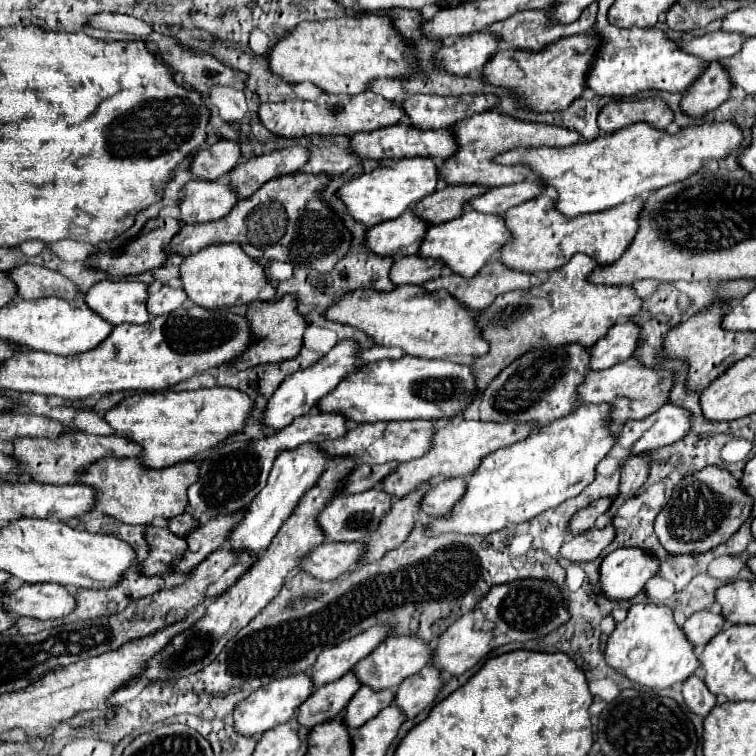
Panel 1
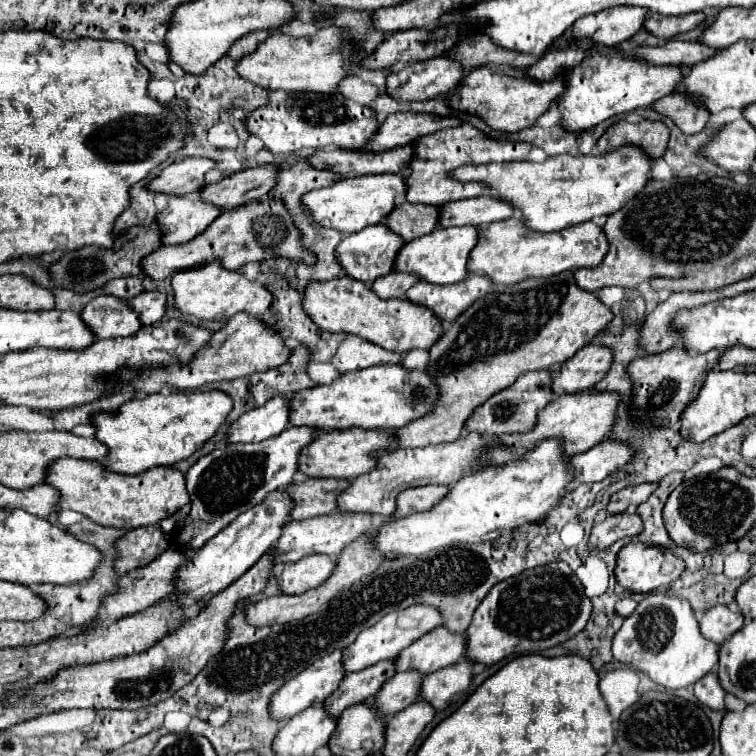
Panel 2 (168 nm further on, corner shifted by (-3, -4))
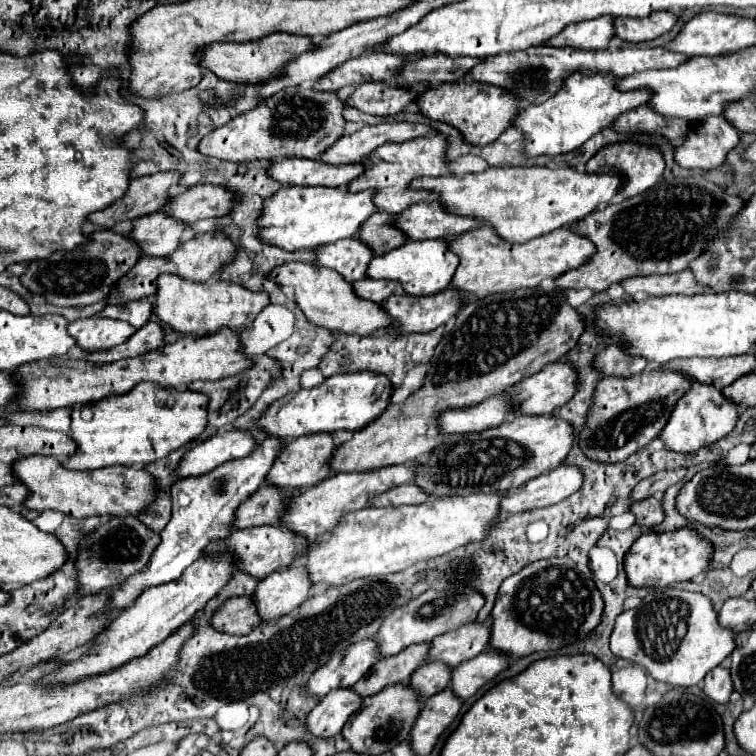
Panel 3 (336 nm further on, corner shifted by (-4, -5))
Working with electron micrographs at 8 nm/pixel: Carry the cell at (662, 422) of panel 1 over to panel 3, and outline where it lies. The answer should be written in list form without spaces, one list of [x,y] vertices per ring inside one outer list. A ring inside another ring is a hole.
[[[559,465],[553,471],[547,471],[545,475],[531,479],[529,483],[521,485],[519,489],[509,491],[501,499],[501,511],[499,515],[511,515],[521,511],[531,511],[537,507],[549,507],[559,503],[561,499],[569,497],[571,493],[579,491],[581,487],[581,471],[575,467]]]

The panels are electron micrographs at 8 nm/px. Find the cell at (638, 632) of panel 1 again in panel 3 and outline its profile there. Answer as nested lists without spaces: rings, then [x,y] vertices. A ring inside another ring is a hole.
[[[675,587],[653,589],[641,599],[637,609],[623,611],[611,633],[611,651],[647,669],[653,679],[673,687],[699,685],[703,677],[717,667],[735,649],[735,633],[719,625],[711,599],[703,593],[691,593]]]

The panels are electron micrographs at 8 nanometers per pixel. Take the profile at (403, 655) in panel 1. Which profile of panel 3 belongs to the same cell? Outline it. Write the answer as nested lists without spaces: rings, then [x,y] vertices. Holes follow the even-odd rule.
[[[479,621],[467,623],[455,631],[439,635],[431,641],[431,655],[429,659],[443,661],[451,667],[457,667],[463,661],[473,659],[481,651],[489,647],[491,627]]]

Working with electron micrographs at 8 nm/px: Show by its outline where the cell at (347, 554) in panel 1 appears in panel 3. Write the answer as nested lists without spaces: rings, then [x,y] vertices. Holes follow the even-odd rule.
[[[293,567],[293,571],[283,569],[261,579],[251,599],[261,623],[269,623],[295,611],[309,597],[309,589],[301,567]]]

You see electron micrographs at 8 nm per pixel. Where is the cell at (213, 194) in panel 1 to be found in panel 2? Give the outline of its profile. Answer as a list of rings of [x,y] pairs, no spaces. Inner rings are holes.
[[[170,196],[168,206],[158,214],[164,244],[182,244],[204,232],[220,216],[220,208],[202,198],[190,200],[184,196]]]

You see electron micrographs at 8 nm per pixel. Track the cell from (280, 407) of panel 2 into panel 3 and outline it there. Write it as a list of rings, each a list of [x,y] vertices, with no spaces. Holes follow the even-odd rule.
[[[219,431],[215,437],[185,453],[173,475],[177,481],[205,475],[227,461],[247,457],[253,447],[255,441],[245,431]]]

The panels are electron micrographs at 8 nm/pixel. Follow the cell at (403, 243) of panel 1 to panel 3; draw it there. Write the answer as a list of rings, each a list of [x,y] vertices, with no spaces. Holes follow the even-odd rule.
[[[339,239],[337,243],[317,247],[315,257],[317,265],[335,269],[347,283],[353,283],[357,279],[365,279],[367,263],[373,259],[373,251],[369,251],[369,247],[365,247],[359,239]]]

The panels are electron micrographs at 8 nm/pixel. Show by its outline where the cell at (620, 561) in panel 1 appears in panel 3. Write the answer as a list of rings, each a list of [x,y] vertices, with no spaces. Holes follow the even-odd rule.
[[[691,527],[673,531],[651,531],[641,535],[625,555],[625,573],[633,587],[667,587],[677,581],[689,581],[703,573],[713,557],[713,545]]]

